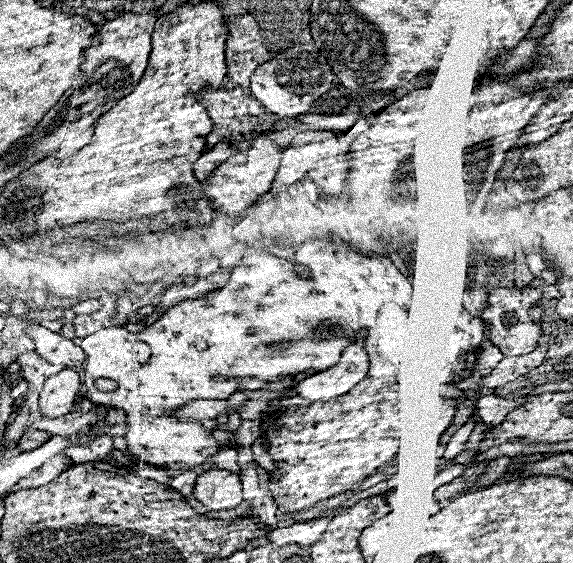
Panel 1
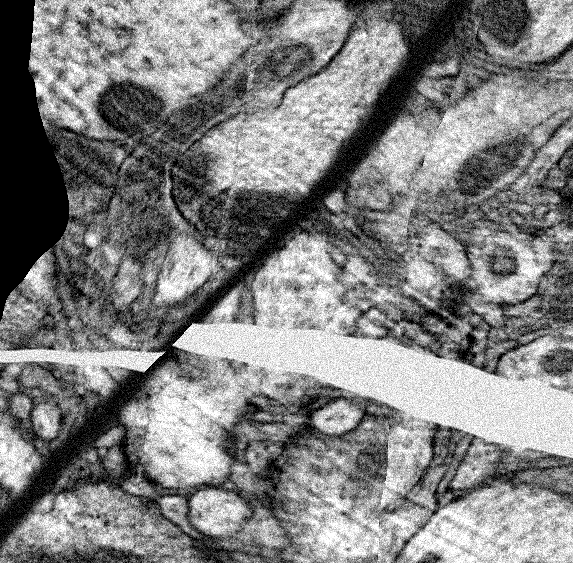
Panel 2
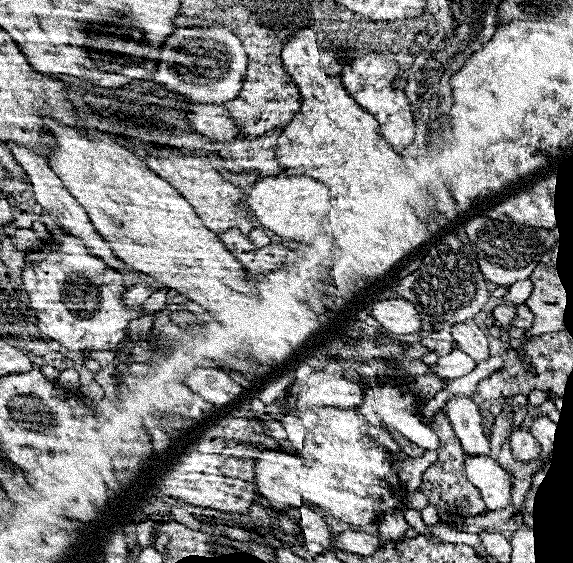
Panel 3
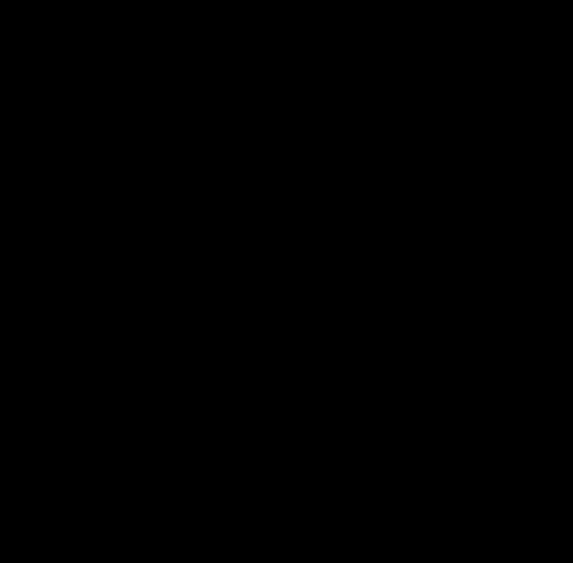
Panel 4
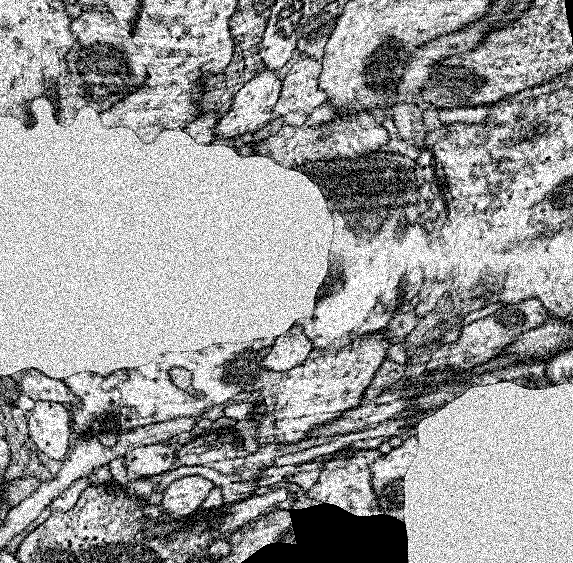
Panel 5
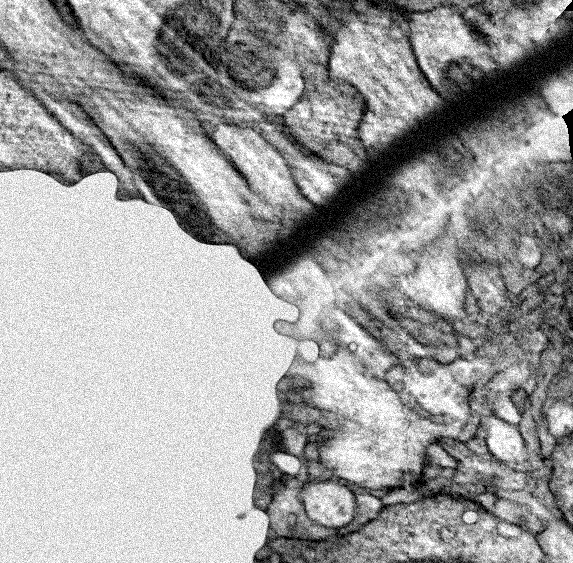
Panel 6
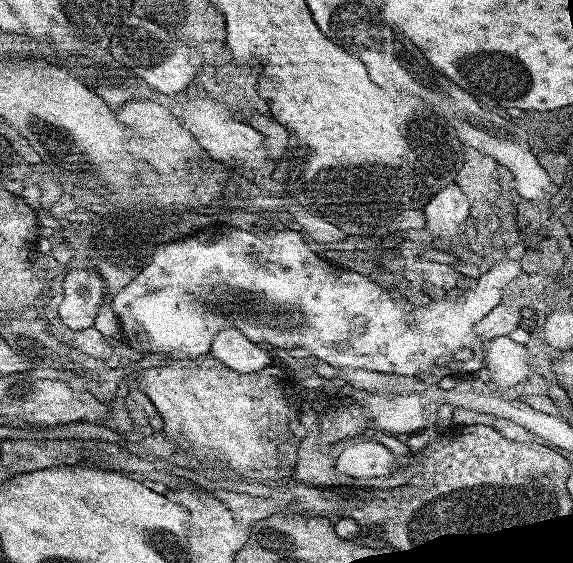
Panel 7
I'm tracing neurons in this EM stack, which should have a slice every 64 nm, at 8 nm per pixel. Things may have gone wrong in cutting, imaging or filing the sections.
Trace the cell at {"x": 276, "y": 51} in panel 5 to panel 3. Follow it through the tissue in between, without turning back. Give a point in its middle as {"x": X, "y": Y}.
{"x": 205, "y": 64}

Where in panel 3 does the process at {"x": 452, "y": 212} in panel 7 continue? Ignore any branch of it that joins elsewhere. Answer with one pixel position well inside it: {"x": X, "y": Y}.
{"x": 398, "y": 316}

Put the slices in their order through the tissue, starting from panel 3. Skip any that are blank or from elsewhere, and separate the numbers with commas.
3, 2, 6, 1, 7, 5

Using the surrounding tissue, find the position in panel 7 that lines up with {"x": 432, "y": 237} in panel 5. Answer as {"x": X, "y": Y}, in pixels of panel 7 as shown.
{"x": 57, "y": 284}

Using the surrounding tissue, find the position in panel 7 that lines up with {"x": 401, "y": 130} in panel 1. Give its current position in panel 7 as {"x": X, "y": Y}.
{"x": 90, "y": 122}

